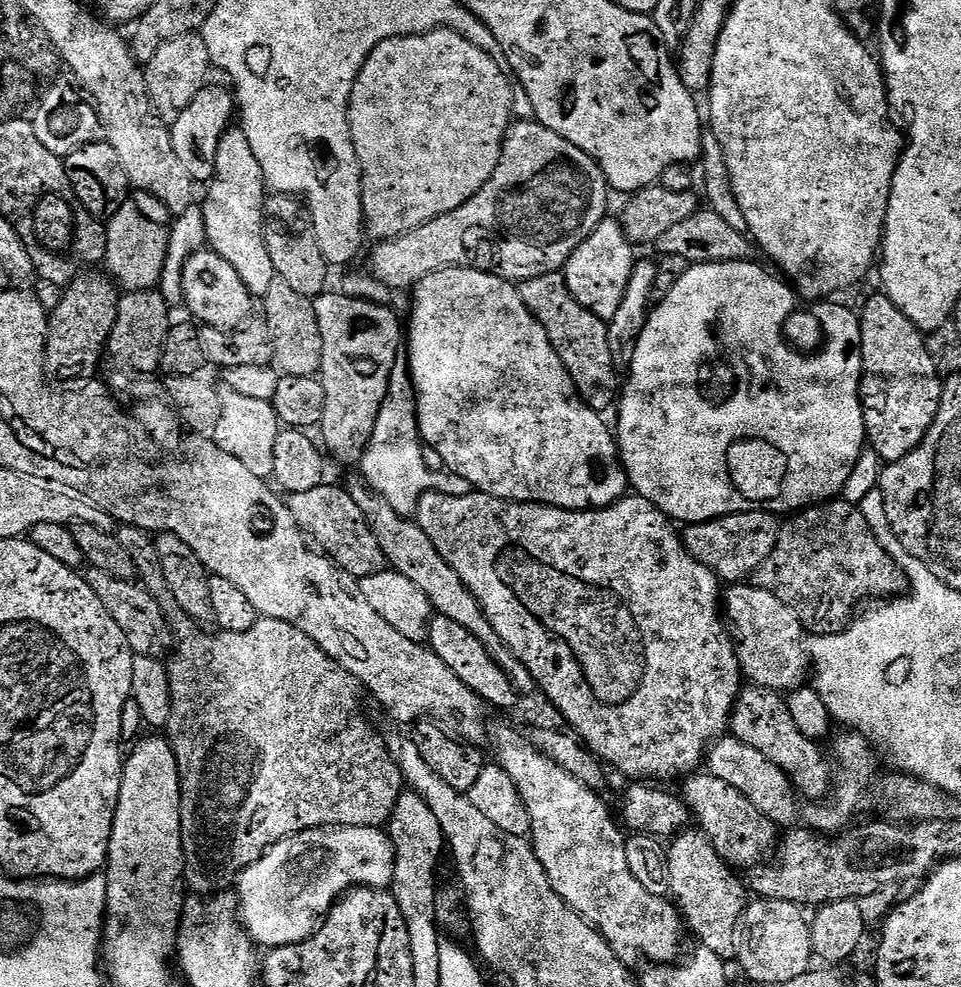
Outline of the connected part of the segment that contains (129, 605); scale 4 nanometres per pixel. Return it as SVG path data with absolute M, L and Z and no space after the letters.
M88 568L86 579L90 590L94 590L102 606L106 606L110 618L114 618L122 634L126 634L128 645L131 646L136 656L160 658L163 657L164 651L167 653L173 647L174 641L168 626L168 619L164 617L164 612L160 609L155 595L147 588L131 580L119 580L110 574L102 574L102 570L97 568Z

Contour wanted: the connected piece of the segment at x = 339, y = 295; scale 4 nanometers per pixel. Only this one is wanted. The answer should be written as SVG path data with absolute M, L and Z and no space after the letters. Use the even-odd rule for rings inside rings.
M326 290L312 300L318 330L322 330L322 366L318 379L326 392L326 410L322 410L318 436L321 436L319 439L329 457L337 456L342 463L356 466L368 451L368 443L378 422L378 410L388 393L390 374L398 362L399 356L396 355L402 352L402 320L391 312L391 307L359 300L357 296L345 296L340 290L332 291Z

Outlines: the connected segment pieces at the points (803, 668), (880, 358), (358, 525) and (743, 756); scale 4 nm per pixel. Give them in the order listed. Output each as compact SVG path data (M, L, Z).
M741 582L731 585L723 593L722 608L745 681L781 694L805 687L807 680L804 679L810 676L810 648L798 614L794 614L782 598L770 594L765 588Z
M877 292L865 302L859 317L864 368L860 394L865 437L871 451L881 461L896 463L914 451L924 440L925 434L933 429L943 396L943 379L940 369L927 352L925 335L917 330L883 292Z
M325 482L314 490L308 490L306 494L289 495L286 503L296 515L296 525L300 531L311 537L315 547L333 560L343 572L363 578L377 576L385 571L386 561L382 546L378 546L378 538L374 538L372 525L362 514L362 510L358 510L354 498L350 498L347 487L335 488L331 482Z
M721 738L708 749L706 768L711 775L742 793L758 809L760 815L765 816L773 824L783 826L795 822L798 793L788 779L788 773L774 766L774 762L770 762L762 754L758 754L758 750L746 746L735 738Z

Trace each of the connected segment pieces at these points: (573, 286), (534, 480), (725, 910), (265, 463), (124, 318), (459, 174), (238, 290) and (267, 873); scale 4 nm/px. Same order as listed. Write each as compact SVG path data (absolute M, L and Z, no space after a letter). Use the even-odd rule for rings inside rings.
M604 219L564 263L562 271L570 294L574 294L574 298L582 302L590 314L606 322L612 321L614 314L618 314L618 306L622 306L622 298L626 298L626 286L630 286L632 271L638 259L635 251L637 249L626 238L619 219Z
M443 268L426 278L422 278L411 289L412 317L406 320L406 363L412 377L412 388L416 392L416 417L420 427L420 439L429 449L440 455L440 460L451 475L471 486L477 493L492 495L496 499L516 501L520 504L542 504L554 508L564 508L570 512L587 512L597 508L609 508L618 500L623 500L630 488L628 473L624 471L618 451L618 441L613 429L604 425L605 417L594 411L580 396L574 386L558 350L550 342L546 330L530 314L526 302L522 302L519 287L511 280L503 280L489 272L477 268Z
M684 830L667 845L668 891L685 925L705 944L711 955L732 958L736 954L736 927L744 917L746 884L714 850L699 830Z
M224 388L221 393L218 396L218 426L214 433L216 444L226 450L226 454L238 458L250 474L258 474L258 478L268 480L274 470L274 442L278 442L278 434L282 431L271 400L246 398L229 388Z
M129 291L121 295L116 311L116 321L108 339L107 355L113 356L120 364L136 374L152 374L161 371L160 359L164 353L164 340L168 337L170 305L164 301L159 291Z
M435 28L433 32L382 42L366 58L354 82L348 107L350 134L360 163L367 235L376 236L377 241L395 240L470 202L498 166L504 135L513 120L509 73L500 60L466 42L462 34L449 28Z
M201 250L194 253L184 264L180 285L184 295L183 307L185 309L188 308L189 314L193 316L193 318L191 317L193 321L201 320L199 323L203 327L217 328L223 332L235 332L237 328L242 328L245 324L249 323L251 316L248 315L252 312L254 298L246 290L242 278L238 278L238 272L234 270L234 266L230 266L230 262L226 262L226 258L222 258L216 252Z
M307 828L305 832L296 832L292 836L287 836L285 840L279 840L278 843L272 845L265 851L259 860L255 860L249 864L238 877L238 915L244 929L248 931L248 937L252 939L253 944L264 950L273 948L285 948L291 944L300 944L304 940L309 940L316 929L320 927L322 918L332 911L334 905L345 894L351 893L353 890L384 890L392 883L392 871L396 865L396 852L392 848L392 842L388 838L387 831L380 828Z

